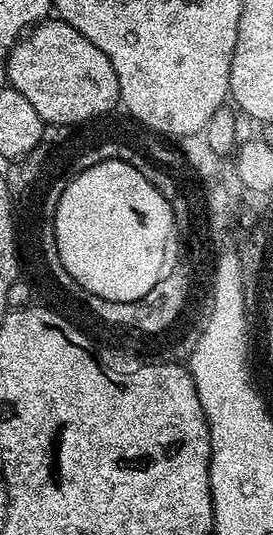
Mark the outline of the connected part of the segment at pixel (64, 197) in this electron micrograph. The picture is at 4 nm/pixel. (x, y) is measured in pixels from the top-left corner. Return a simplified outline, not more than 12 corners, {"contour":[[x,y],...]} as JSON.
{"contour":[[129,159],[55,210],[68,274],[112,302],[162,277],[171,201]]}

